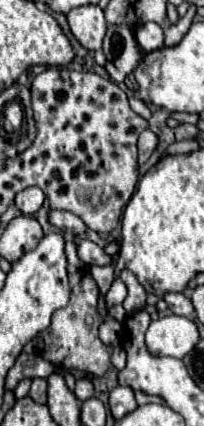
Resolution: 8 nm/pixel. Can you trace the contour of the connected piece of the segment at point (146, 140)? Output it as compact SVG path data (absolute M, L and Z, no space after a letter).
M146 129L146 131L140 133L140 139L138 139L138 159L140 159L140 163L146 163L150 159L156 145L158 145L158 135L154 131Z

